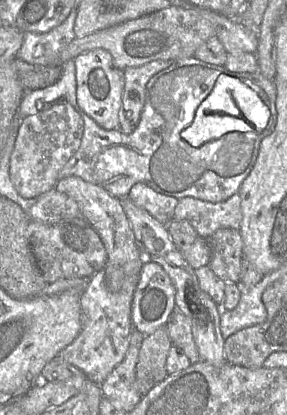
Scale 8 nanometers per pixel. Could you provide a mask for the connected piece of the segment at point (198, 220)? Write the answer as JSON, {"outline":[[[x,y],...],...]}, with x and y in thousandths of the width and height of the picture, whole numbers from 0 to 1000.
{"outline":[[[833,463],[784,484],[739,489],[638,475],[610,501],[603,530],[652,530],[704,573],[728,573],[770,549],[833,552],[843,533]]]}

